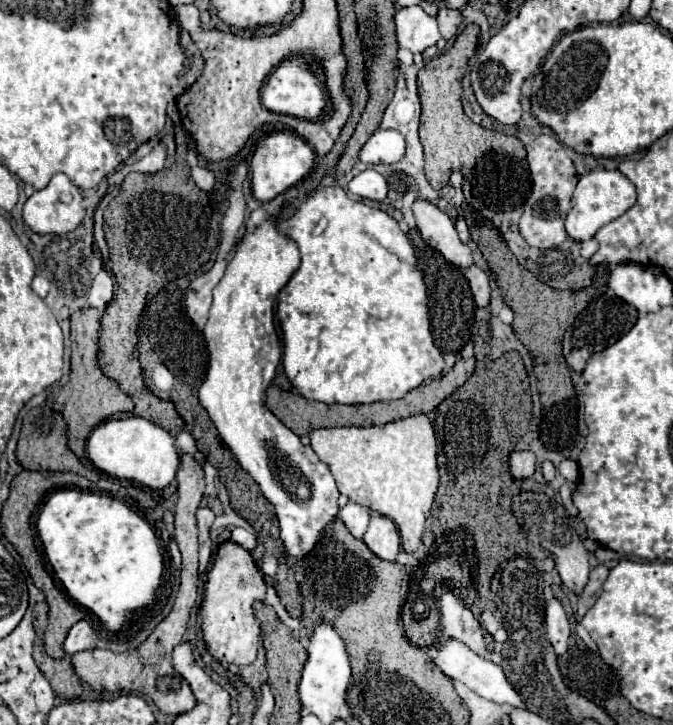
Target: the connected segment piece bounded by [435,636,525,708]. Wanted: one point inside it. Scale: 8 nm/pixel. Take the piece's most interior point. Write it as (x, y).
(457, 660)

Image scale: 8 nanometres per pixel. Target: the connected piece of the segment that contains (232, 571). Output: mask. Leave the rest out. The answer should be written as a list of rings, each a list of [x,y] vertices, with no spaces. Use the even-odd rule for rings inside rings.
[[[227,540],[219,546],[219,552],[213,560],[211,570],[207,572],[205,602],[201,608],[203,618],[203,638],[207,650],[223,666],[251,664],[257,656],[261,642],[261,626],[253,616],[253,602],[265,598],[265,580],[259,568],[255,566],[251,554],[239,544]]]

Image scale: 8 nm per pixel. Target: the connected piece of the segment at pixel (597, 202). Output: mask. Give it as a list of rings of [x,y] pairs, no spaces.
[[[605,168],[591,170],[589,174],[579,178],[579,184],[571,198],[571,212],[565,218],[565,230],[577,242],[589,240],[601,226],[625,214],[627,208],[631,208],[633,204],[635,204],[635,186],[625,174],[621,174],[619,170],[605,170]]]

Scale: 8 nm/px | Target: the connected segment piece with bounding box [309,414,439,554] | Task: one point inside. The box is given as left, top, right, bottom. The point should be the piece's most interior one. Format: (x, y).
(391, 469)

